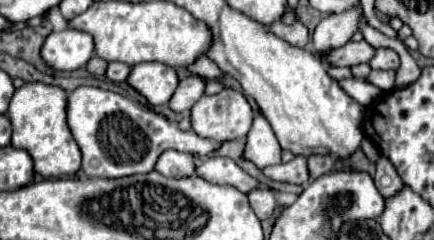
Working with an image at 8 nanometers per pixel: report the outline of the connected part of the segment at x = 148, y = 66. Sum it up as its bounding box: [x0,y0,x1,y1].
[126,61,178,105]

